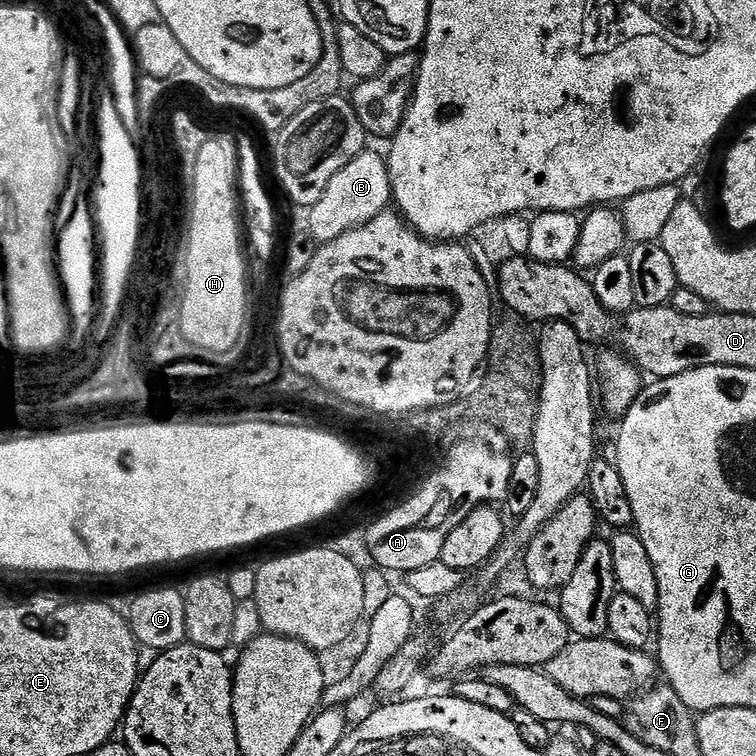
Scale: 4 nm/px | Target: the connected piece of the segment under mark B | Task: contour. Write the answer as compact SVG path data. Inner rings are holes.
M365 150L354 158L354 162L346 162L334 178L330 178L330 186L326 186L326 194L318 198L313 208L307 209L308 223L306 229L312 239L320 244L328 244L334 238L342 238L350 230L378 218L378 214L389 211L392 204L392 187L388 173L388 161L371 150Z

